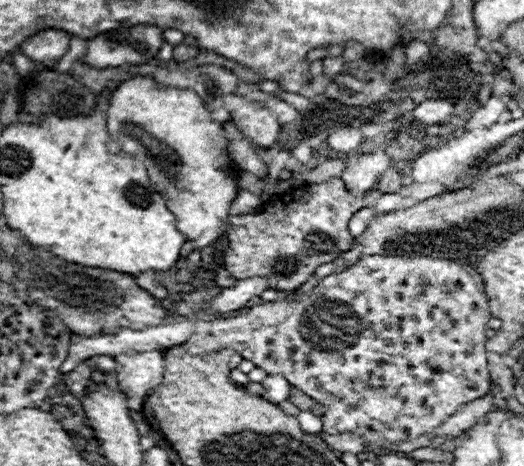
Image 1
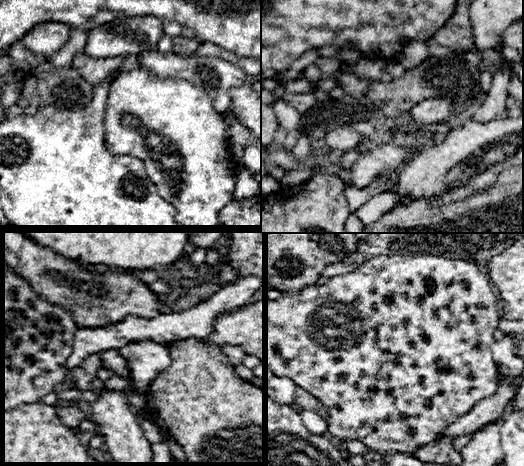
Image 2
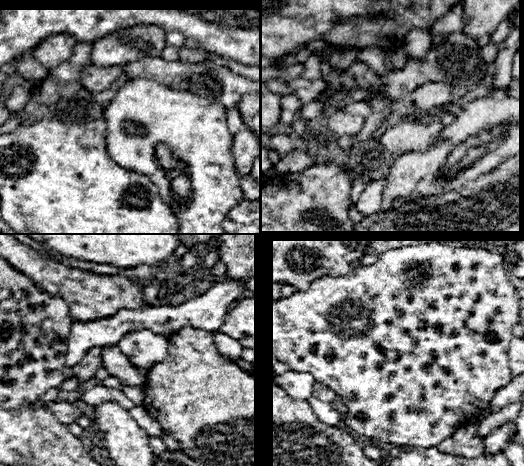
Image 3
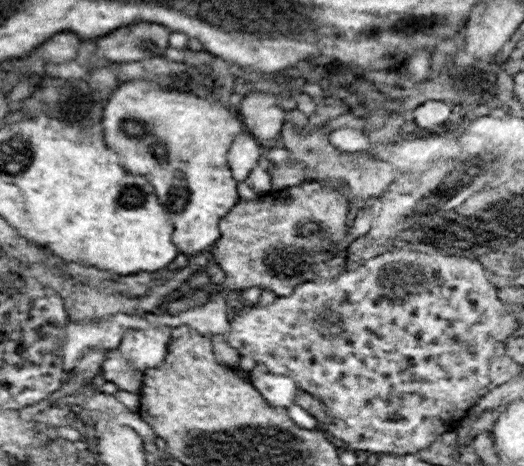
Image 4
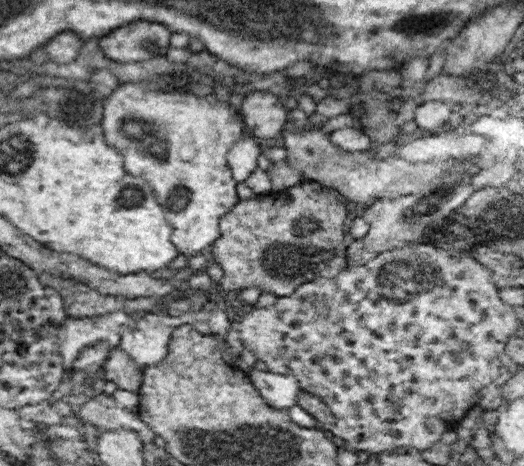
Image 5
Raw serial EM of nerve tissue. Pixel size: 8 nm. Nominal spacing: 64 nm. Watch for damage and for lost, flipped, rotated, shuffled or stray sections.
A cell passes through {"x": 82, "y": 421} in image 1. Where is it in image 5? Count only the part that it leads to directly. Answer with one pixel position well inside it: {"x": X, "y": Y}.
{"x": 42, "y": 415}

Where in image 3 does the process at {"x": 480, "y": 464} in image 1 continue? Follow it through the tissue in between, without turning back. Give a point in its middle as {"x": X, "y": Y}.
{"x": 493, "y": 444}

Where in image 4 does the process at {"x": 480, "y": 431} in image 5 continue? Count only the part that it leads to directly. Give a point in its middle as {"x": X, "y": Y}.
{"x": 485, "y": 445}

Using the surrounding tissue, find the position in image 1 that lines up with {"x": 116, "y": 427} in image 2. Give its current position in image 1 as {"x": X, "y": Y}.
{"x": 111, "y": 431}

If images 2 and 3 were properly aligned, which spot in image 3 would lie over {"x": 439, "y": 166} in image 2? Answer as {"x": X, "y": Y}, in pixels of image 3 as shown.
{"x": 441, "y": 148}

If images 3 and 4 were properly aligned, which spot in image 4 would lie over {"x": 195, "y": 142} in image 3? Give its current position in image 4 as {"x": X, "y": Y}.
{"x": 193, "y": 143}

